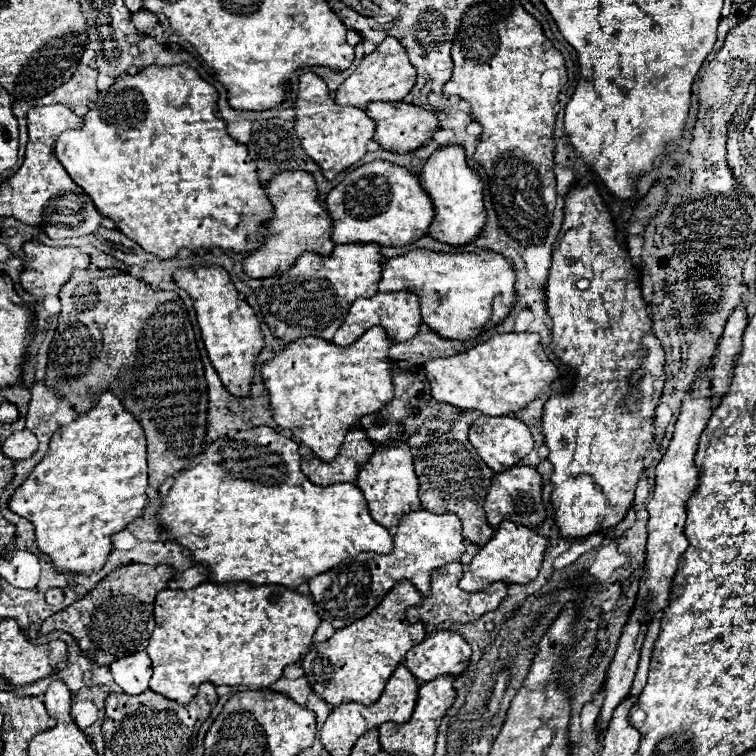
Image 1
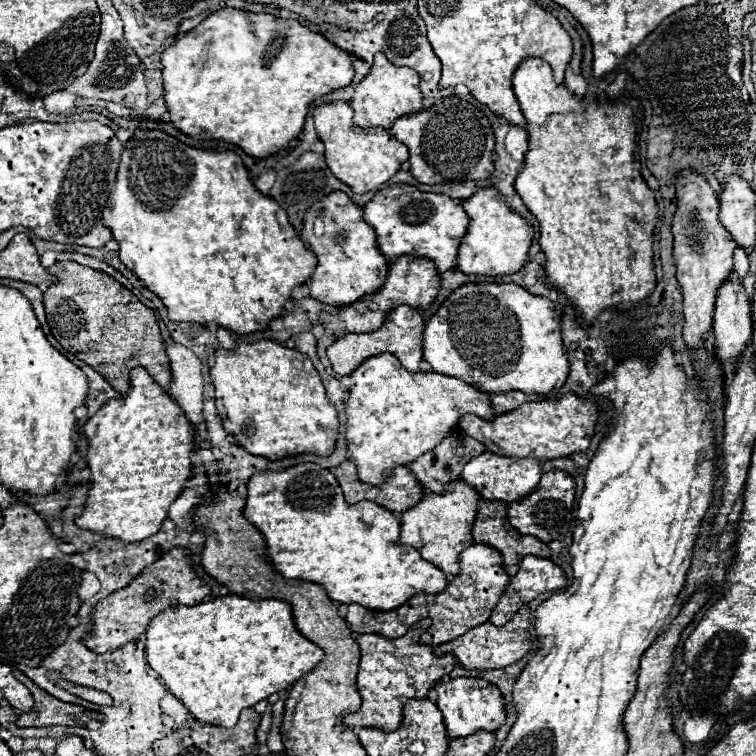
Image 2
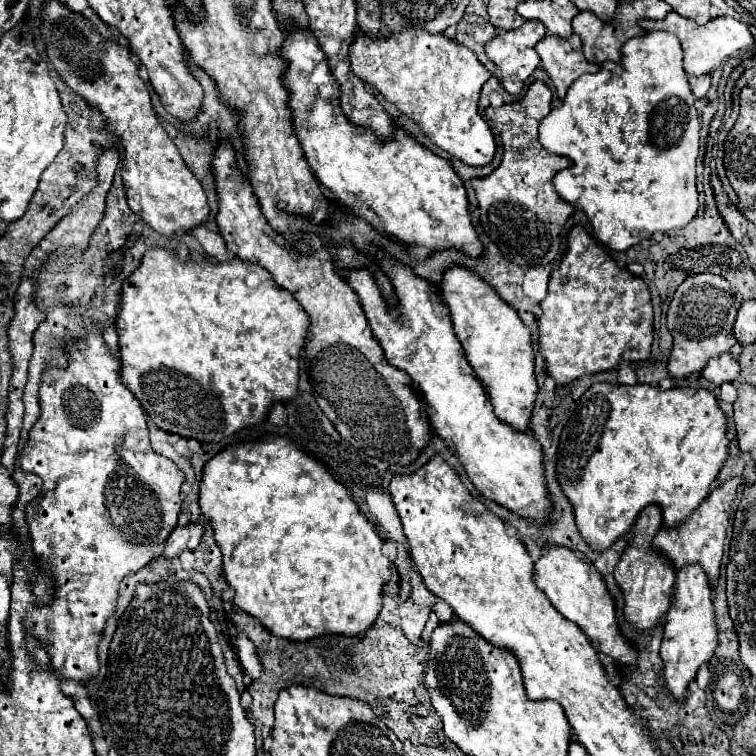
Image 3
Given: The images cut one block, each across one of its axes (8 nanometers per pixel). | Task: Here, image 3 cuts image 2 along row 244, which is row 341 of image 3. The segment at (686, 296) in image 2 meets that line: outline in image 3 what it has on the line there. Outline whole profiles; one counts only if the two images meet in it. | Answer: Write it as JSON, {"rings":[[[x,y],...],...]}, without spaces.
{"rings":[[[694,274],[688,276],[676,290],[668,308],[668,330],[674,336],[674,346],[668,360],[668,372],[674,378],[684,378],[702,372],[704,364],[722,352],[730,352],[736,344],[732,326],[740,302],[734,302],[730,282],[720,274]]]}

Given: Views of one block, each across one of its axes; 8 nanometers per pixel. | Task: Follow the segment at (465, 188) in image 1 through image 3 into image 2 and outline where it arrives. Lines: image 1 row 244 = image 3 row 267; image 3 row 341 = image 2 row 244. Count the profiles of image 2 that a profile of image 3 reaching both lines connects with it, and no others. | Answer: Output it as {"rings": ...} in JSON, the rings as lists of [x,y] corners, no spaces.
{"rings":[[[482,188],[474,192],[472,198],[462,200],[462,206],[470,216],[470,226],[460,240],[456,268],[464,274],[492,274],[492,276],[518,272],[528,260],[528,250],[534,236],[532,226],[508,208],[504,196],[494,188]]]}

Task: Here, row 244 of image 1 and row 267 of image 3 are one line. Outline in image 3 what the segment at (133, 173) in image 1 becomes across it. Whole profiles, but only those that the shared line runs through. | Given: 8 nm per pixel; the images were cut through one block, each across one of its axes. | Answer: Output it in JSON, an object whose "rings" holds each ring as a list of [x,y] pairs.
{"rings":[[[148,248],[140,268],[124,282],[124,288],[122,288],[120,314],[118,314],[118,322],[116,322],[116,330],[118,330],[118,338],[120,338],[120,354],[122,354],[120,378],[140,400],[144,414],[148,414],[148,418],[164,432],[178,434],[182,438],[194,438],[198,442],[220,442],[242,428],[252,428],[252,426],[260,424],[276,402],[284,404],[284,402],[290,402],[296,398],[296,394],[298,394],[298,360],[300,360],[300,350],[304,348],[304,338],[308,334],[308,326],[310,326],[308,314],[300,308],[300,304],[296,304],[294,296],[288,290],[278,288],[278,284],[272,280],[272,276],[256,264],[248,264],[238,258],[232,262],[226,262],[226,264],[212,264],[208,260],[204,260],[204,262],[188,260],[186,264],[182,264],[166,248]]]}

